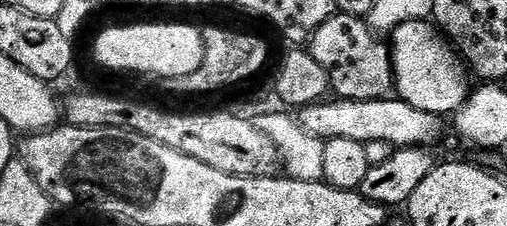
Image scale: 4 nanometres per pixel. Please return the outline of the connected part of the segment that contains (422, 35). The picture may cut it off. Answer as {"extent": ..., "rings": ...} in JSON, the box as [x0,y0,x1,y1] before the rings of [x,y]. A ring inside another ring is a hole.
{"extent":[390,20,469,115],"rings":[[[431,20],[402,23],[402,27],[390,34],[390,48],[394,89],[399,100],[410,103],[410,107],[418,107],[418,111],[441,115],[455,115],[468,102],[469,70]]]}

